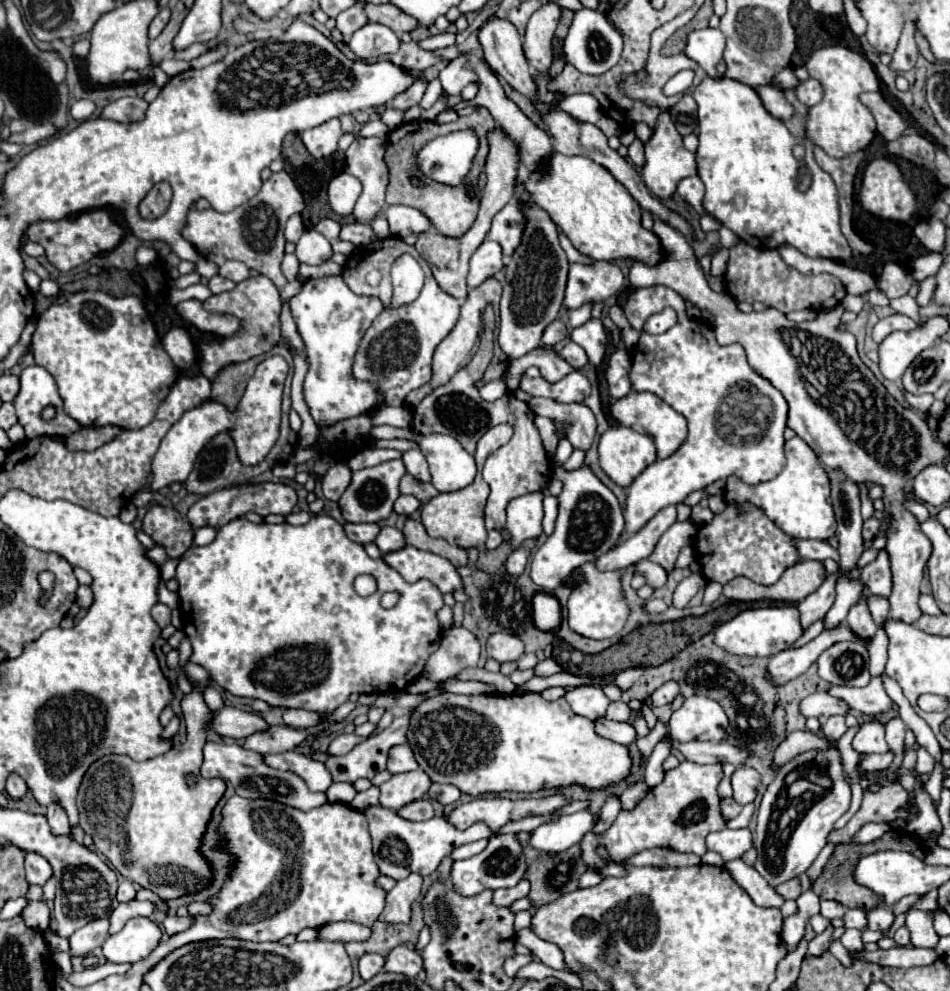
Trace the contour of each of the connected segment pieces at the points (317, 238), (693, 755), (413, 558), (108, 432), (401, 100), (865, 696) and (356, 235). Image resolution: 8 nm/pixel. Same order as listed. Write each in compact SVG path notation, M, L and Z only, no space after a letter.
M306 229L300 241L296 243L296 257L306 265L320 265L332 257L332 247L324 235L316 229Z
M670 737L670 747L680 751L684 759L694 761L694 763L732 763L732 765L742 765L744 757L748 757L748 753L744 753L744 749L736 749L734 745L728 743L710 743L710 741L688 741L688 743L680 743L674 737Z
M412 545L402 547L398 551L390 551L382 555L382 559L396 569L408 583L414 583L414 577L422 577L432 581L442 593L452 593L456 589L462 589L462 579L454 565L430 551L416 549Z
M106 425L106 427L84 427L78 433L66 437L64 443L66 443L66 447L70 451L76 451L76 449L94 451L94 449L110 443L112 439L116 439L120 435L120 431L122 431L120 427L112 427L112 425Z
M416 79L404 93L400 93L400 95L394 97L392 107L394 107L394 109L402 109L402 111L406 111L406 109L418 105L420 99L422 99L422 95L424 95L424 89L426 89L426 83L424 83L422 79Z
M880 677L870 679L870 683L866 687L832 687L830 693L834 697L848 701L848 705L852 705L852 709L860 711L866 717L886 715L894 705L894 701L884 691Z
M346 223L346 225L342 225L342 231L340 231L338 239L350 241L350 243L354 243L356 247L360 247L360 245L370 245L372 241L376 241L376 235L374 235L374 231L372 231L370 225Z

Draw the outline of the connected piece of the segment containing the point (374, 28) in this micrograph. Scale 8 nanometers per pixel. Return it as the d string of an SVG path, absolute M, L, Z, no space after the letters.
M368 23L350 37L348 47L358 59L372 61L382 55L394 55L400 47L400 39L386 25Z

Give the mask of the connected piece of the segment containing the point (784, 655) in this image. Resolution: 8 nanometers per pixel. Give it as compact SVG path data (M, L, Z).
M840 625L840 629L836 629L836 633L820 633L806 647L800 647L800 649L790 647L790 649L784 649L784 651L772 655L768 659L766 671L774 685L778 685L778 687L786 685L788 681L792 681L798 675L802 675L804 671L808 671L808 667L818 659L818 655L824 649L828 649L836 641L852 641L852 639L856 639L856 637L852 637L852 633L848 633L848 625Z

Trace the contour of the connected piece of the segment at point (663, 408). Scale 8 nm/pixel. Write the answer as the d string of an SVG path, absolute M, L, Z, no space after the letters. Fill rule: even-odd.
M632 391L628 397L624 399L618 399L614 405L612 405L612 415L626 427L638 431L638 433L644 433L648 437L652 437L656 449L658 449L658 459L666 459L670 457L686 439L688 435L688 427L686 427L686 419L674 411L668 403L664 403L658 395L654 393L638 393L638 391Z

